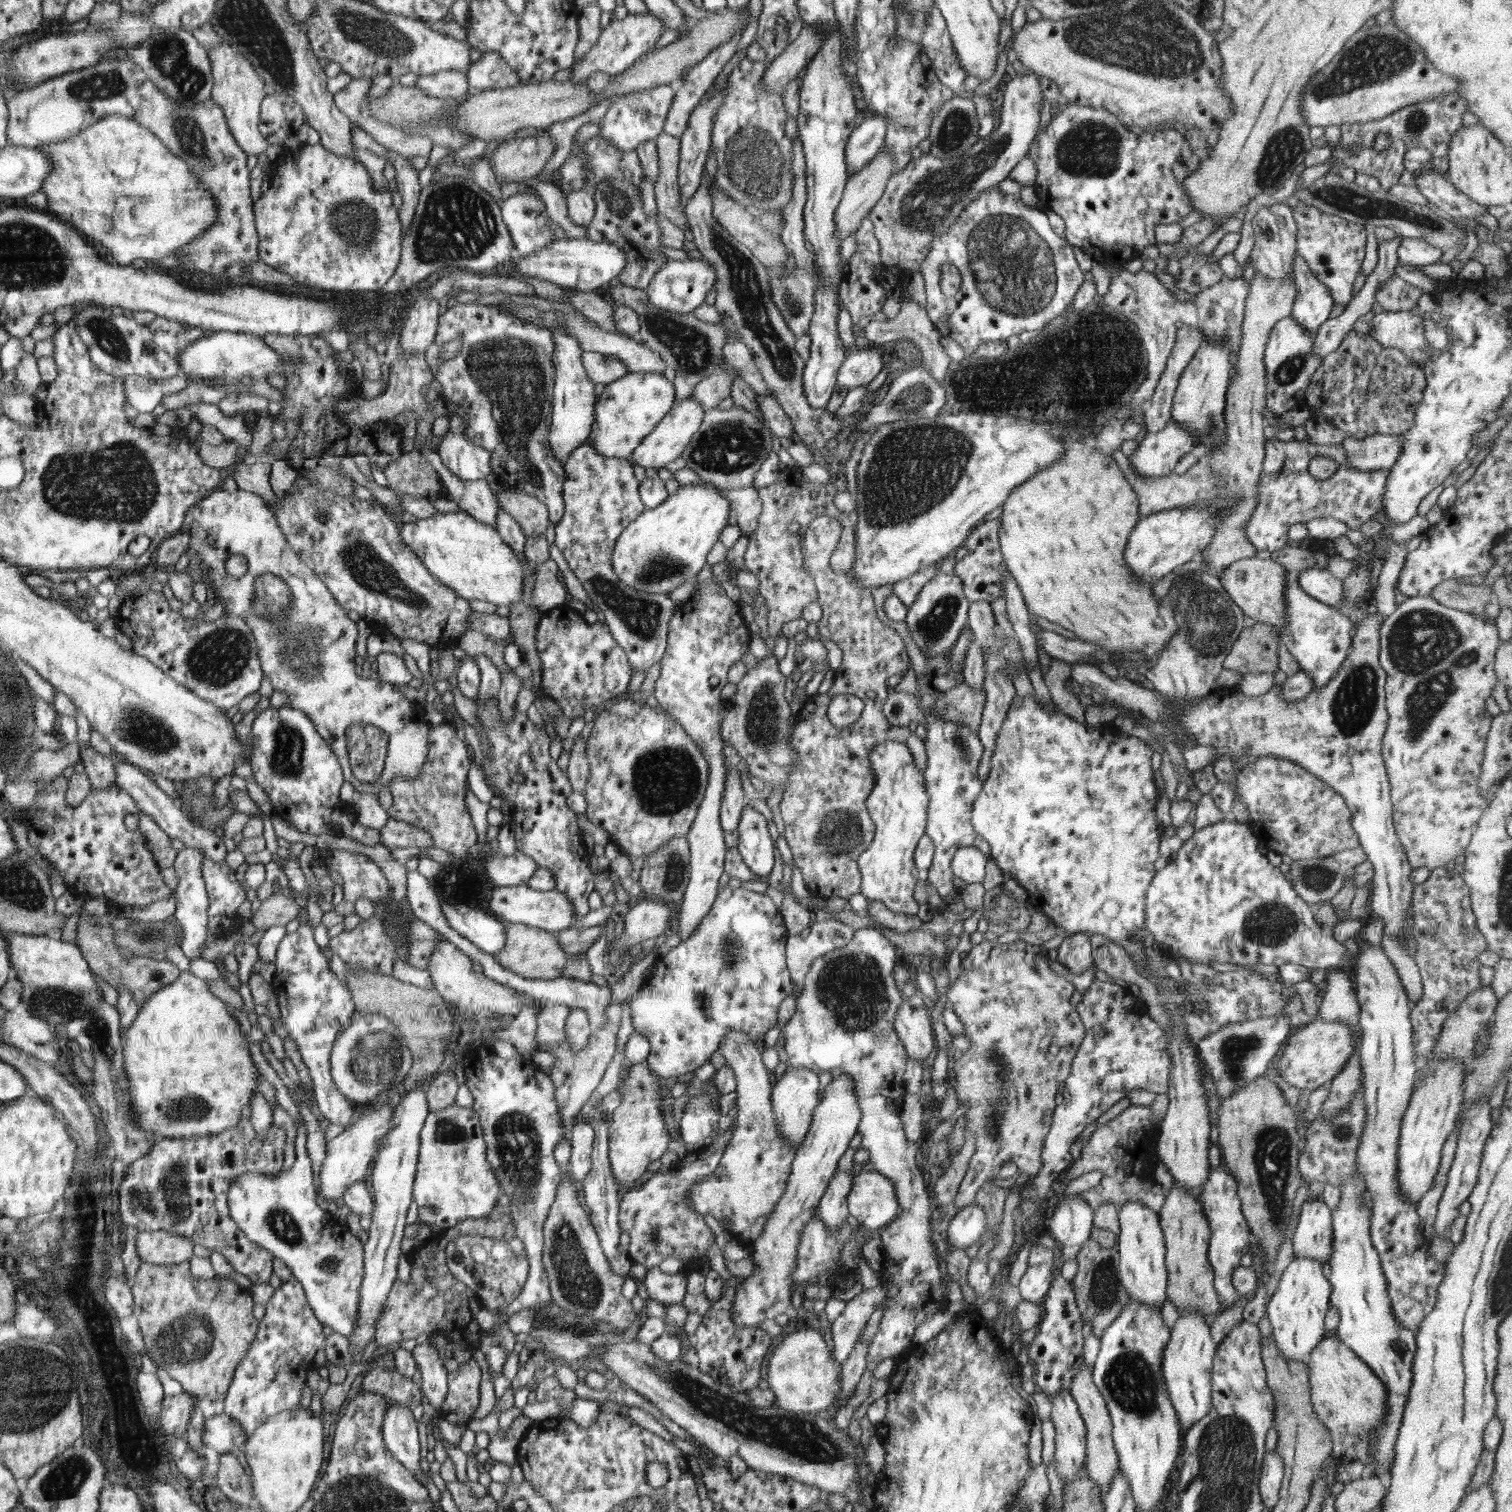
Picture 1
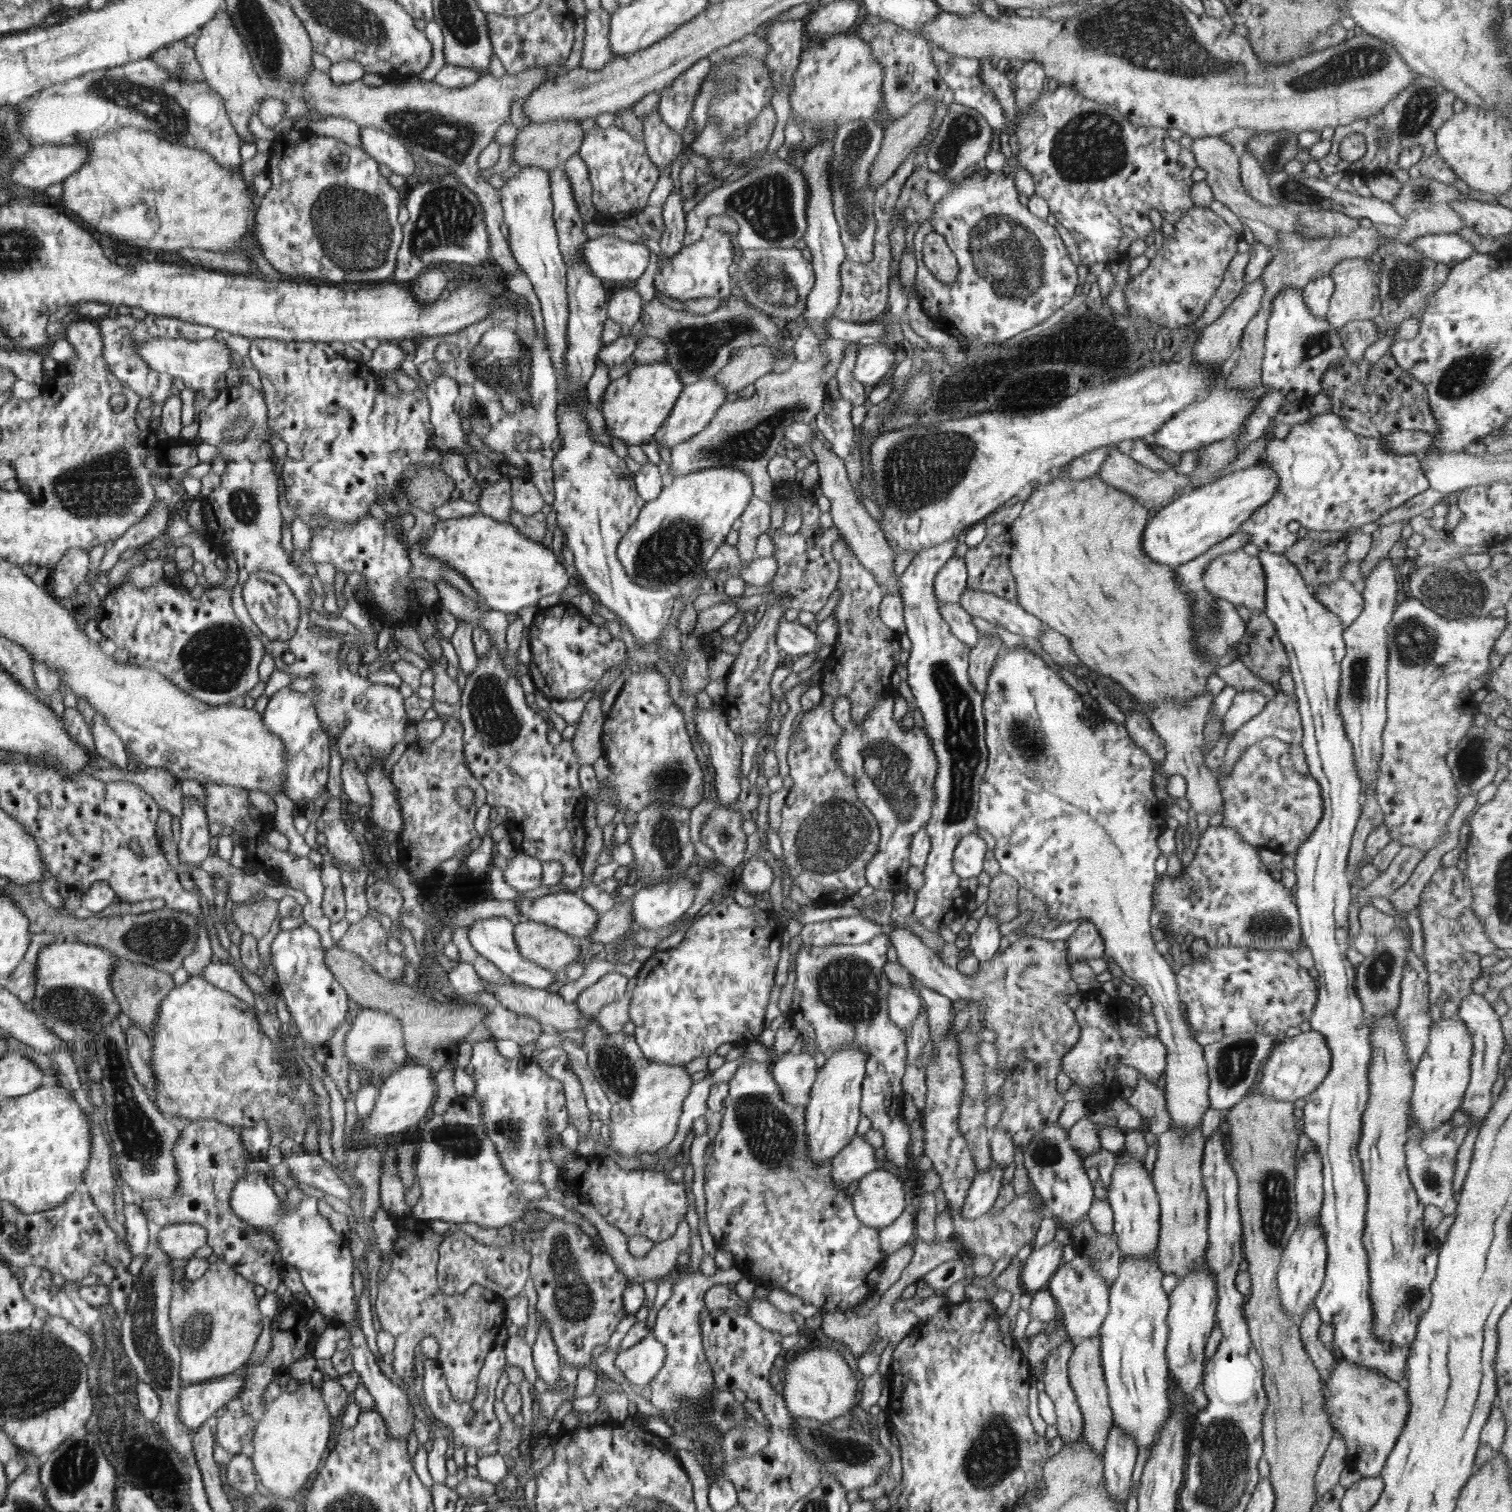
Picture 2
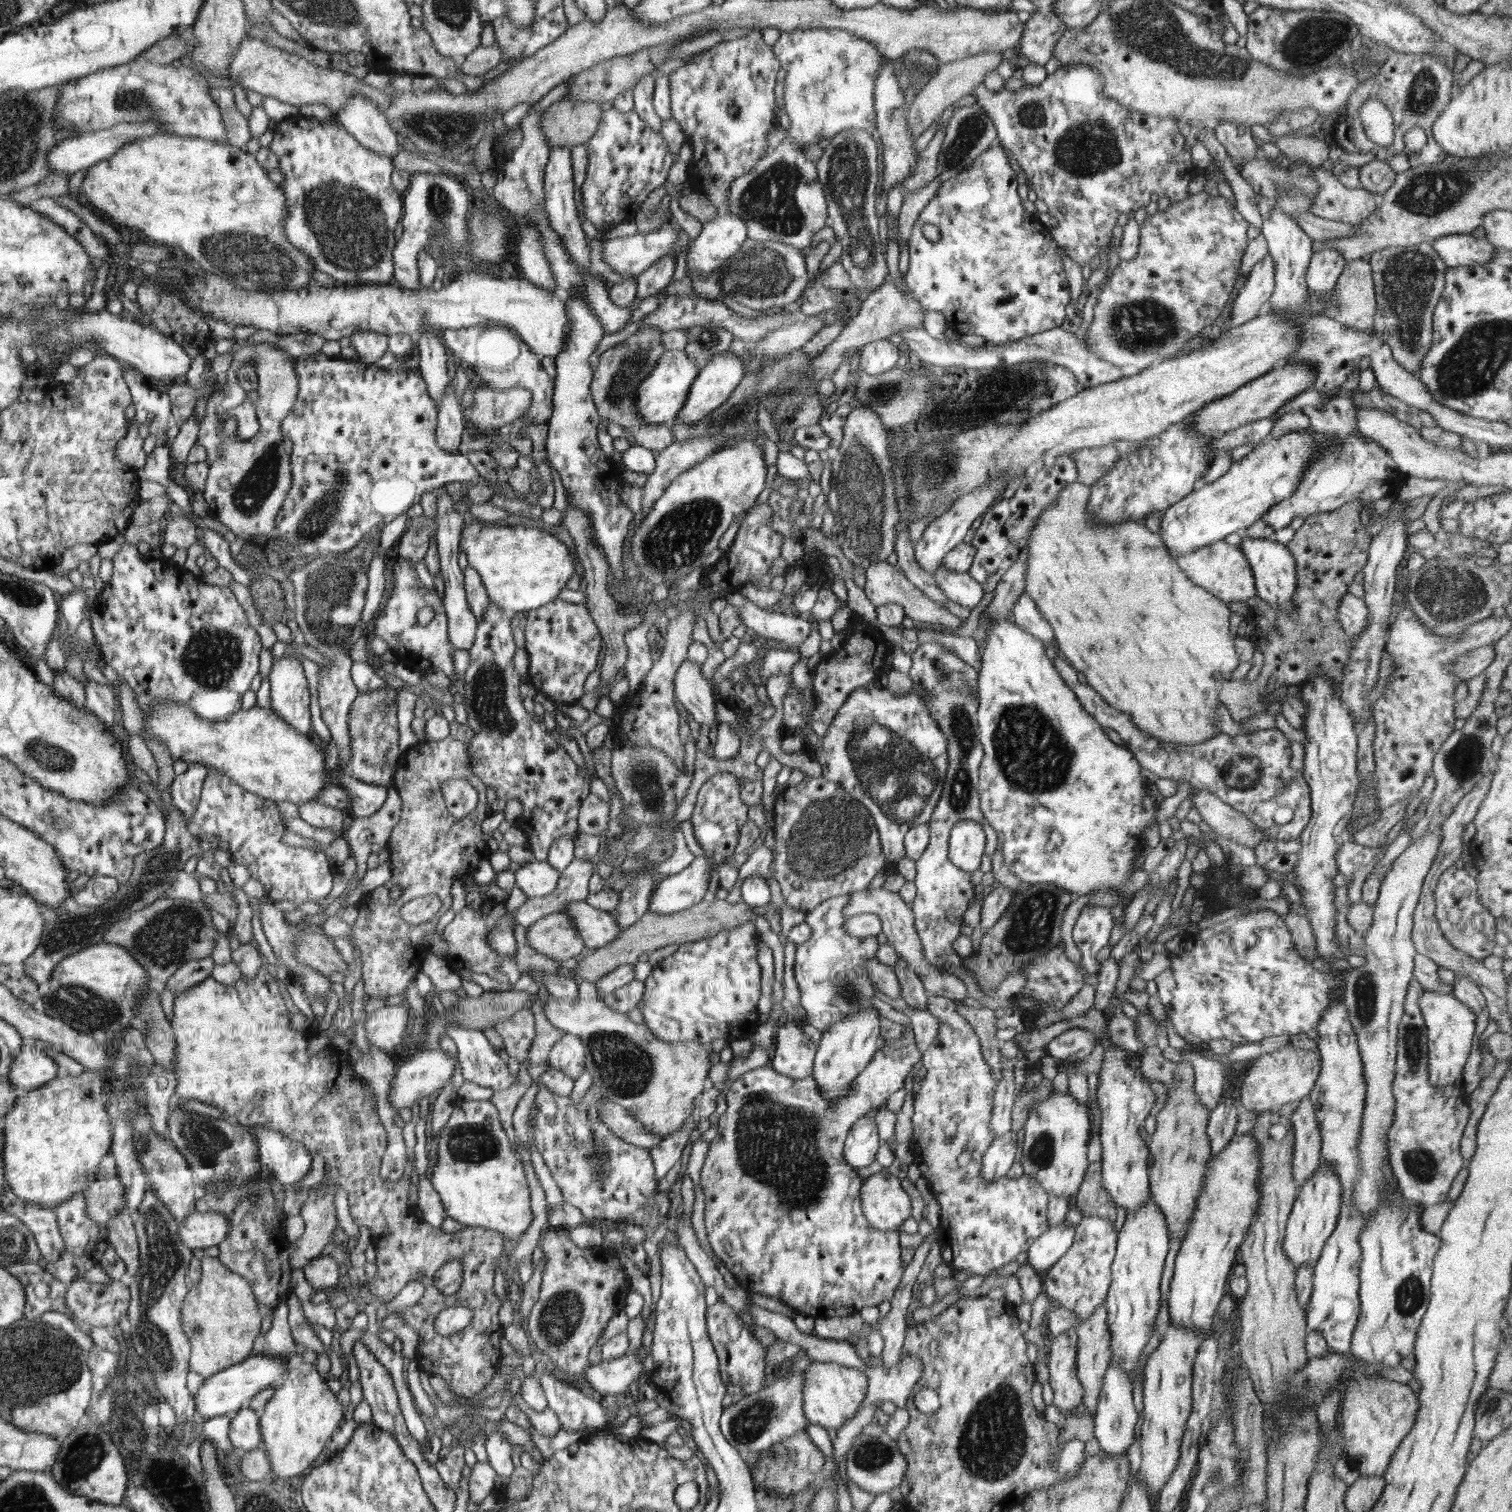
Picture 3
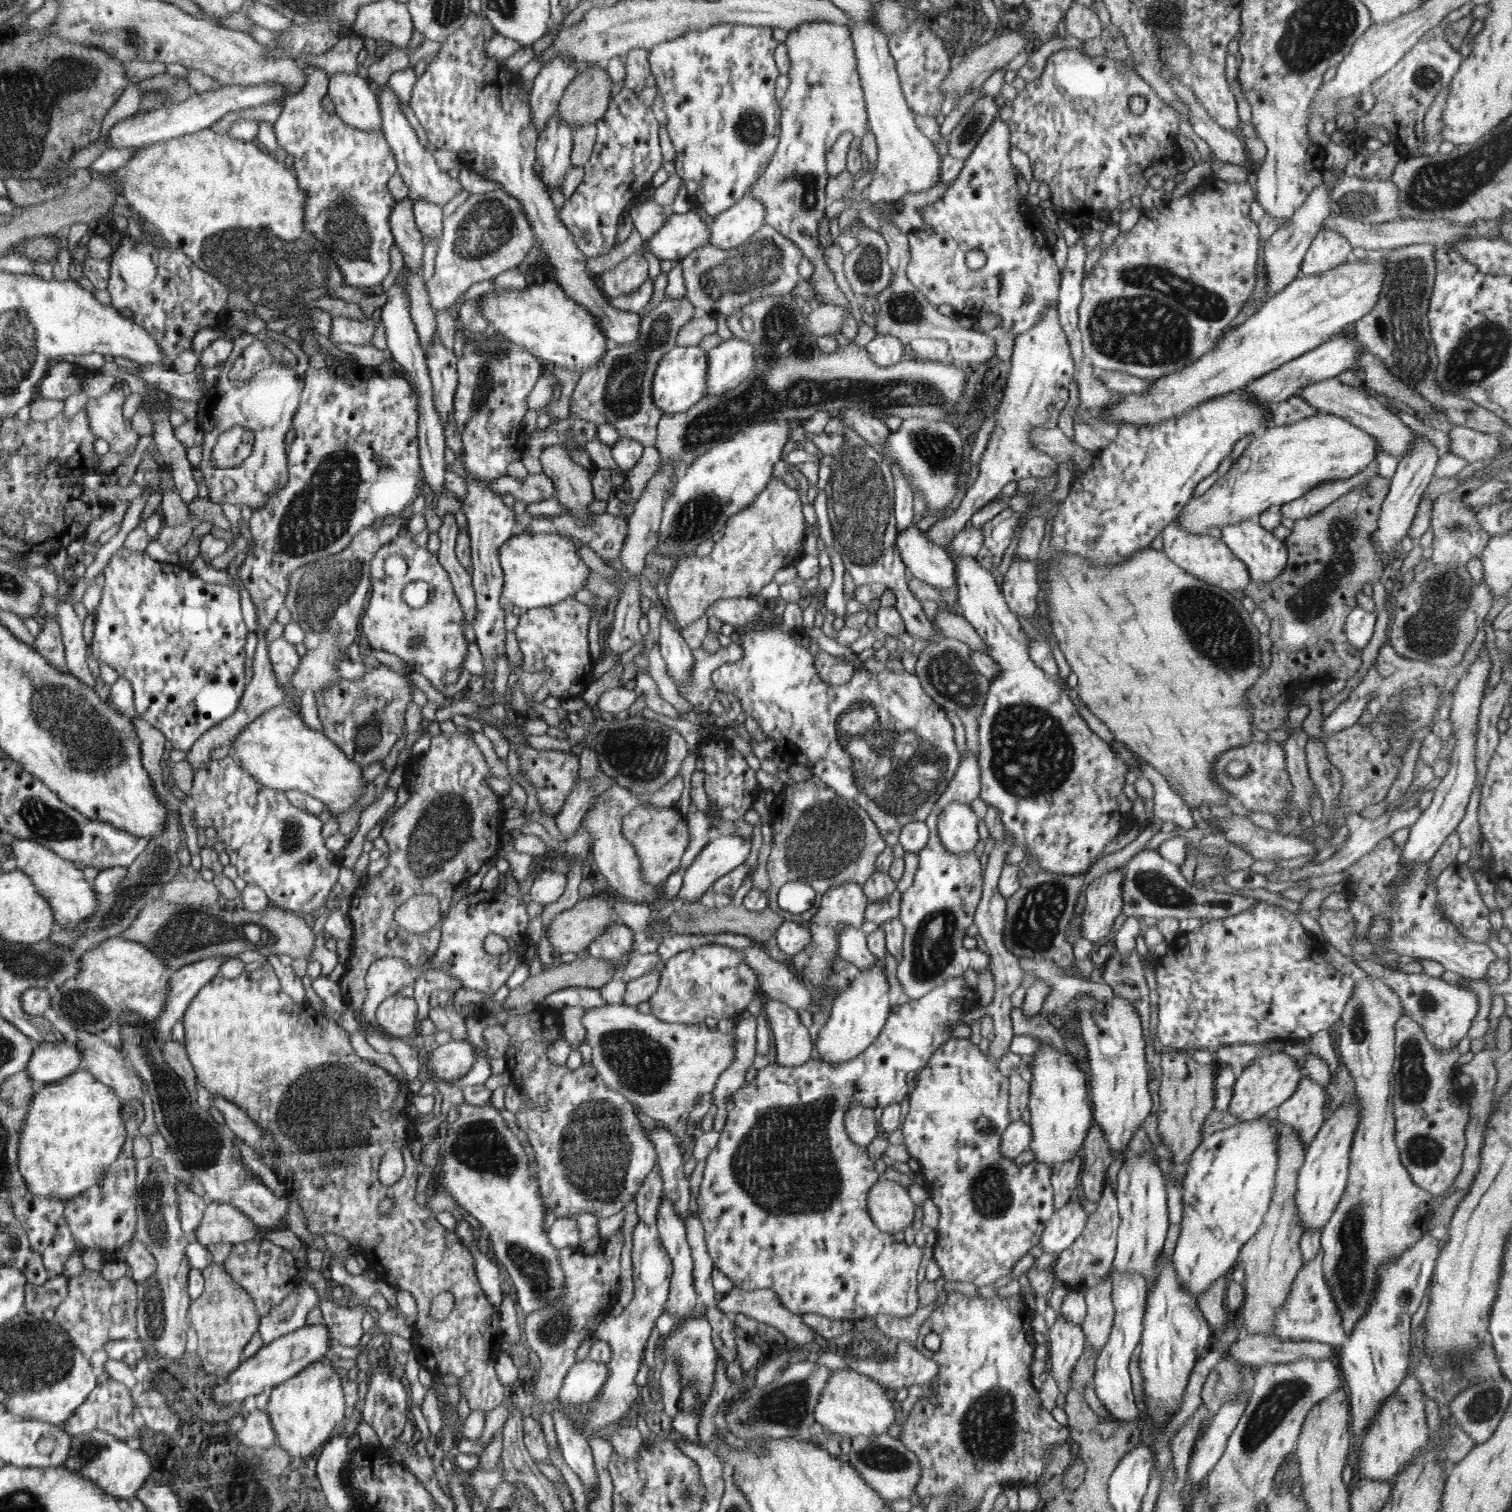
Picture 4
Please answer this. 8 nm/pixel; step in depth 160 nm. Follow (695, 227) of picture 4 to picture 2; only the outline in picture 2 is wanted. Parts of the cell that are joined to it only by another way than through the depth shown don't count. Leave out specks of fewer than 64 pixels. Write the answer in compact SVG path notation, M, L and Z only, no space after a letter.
M602 235L581 244L581 255L601 280L637 280L650 264L650 248L643 242Z

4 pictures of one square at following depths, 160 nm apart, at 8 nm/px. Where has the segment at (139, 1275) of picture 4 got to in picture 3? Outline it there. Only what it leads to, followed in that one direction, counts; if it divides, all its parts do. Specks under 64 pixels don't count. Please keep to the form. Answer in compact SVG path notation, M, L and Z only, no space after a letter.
M126 1203L121 1212L109 1222L106 1233L107 1240L114 1246L116 1254L125 1262L126 1273L134 1277L140 1266L139 1240Z

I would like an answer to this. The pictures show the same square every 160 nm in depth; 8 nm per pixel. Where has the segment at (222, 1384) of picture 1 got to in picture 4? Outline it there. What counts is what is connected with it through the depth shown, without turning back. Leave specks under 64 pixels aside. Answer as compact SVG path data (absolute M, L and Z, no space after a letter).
M222 1264L206 1266L203 1278L205 1288L189 1306L189 1322L199 1334L197 1353L205 1372L222 1379L241 1366L246 1344L259 1332L260 1314L250 1294L226 1273Z

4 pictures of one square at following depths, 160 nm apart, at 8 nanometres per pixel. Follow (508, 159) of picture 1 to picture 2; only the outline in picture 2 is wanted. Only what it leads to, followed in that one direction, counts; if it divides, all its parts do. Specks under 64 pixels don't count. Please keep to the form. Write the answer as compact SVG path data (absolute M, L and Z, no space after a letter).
M554 120L542 124L525 123L514 140L516 149L514 149L512 168L538 165L551 171L558 166L562 167L568 159L581 150L585 135L579 120Z

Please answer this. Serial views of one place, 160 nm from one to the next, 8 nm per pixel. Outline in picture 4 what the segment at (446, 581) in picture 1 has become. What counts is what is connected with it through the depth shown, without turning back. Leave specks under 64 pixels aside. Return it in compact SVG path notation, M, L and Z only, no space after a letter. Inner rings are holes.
M518 532L513 534L499 550L499 561L505 573L501 597L508 599L522 611L554 607L564 598L574 598L586 586L588 568L580 562L576 548L568 537L550 533ZM582 582L582 584L580 584Z

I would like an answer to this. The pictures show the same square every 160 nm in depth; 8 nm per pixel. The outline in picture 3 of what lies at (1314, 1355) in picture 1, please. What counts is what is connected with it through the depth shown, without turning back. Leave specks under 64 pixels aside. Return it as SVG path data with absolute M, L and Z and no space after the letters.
M1350 1377L1341 1407L1345 1454L1359 1470L1360 1476L1383 1476L1396 1449L1414 1426L1419 1398L1407 1383L1380 1377Z

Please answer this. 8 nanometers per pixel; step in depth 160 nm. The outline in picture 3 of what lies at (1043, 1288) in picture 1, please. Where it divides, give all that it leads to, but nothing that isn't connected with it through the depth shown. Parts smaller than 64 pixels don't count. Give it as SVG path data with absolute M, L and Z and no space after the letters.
M1062 1221L1053 1227L1048 1227L1028 1247L1028 1262L1037 1273L1043 1275L1060 1260L1072 1246L1076 1227L1067 1221Z

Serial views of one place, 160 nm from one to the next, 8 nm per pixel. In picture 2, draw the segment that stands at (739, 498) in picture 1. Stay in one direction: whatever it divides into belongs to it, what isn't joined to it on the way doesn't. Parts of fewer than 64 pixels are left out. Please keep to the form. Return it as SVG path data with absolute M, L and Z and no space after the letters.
M754 496L738 521L739 539L736 545L738 556L748 565L755 556L758 536L769 530L771 525L771 506Z

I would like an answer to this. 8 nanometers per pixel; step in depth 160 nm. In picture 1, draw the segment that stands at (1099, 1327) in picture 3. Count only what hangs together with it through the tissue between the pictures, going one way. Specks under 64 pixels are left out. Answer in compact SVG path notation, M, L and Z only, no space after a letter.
M1083 1362L1078 1374L1072 1377L1069 1392L1076 1401L1079 1414L1087 1430L1086 1468L1090 1478L1101 1488L1103 1500L1109 1489L1111 1480L1119 1468L1119 1456L1115 1449L1115 1444L1113 1443L1113 1424L1109 1416L1106 1401L1099 1391L1099 1388L1094 1384L1091 1368L1086 1363Z

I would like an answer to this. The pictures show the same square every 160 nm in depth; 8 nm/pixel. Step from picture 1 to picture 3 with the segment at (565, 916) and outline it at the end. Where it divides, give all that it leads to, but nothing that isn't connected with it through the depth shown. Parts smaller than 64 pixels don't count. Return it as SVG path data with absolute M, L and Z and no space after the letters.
M575 900L575 902L571 902L558 913L566 913L573 918L574 926L576 926L578 934L585 942L587 952L606 947L619 936L616 916L612 913L604 912L602 909L594 908L593 905L588 904L585 900Z

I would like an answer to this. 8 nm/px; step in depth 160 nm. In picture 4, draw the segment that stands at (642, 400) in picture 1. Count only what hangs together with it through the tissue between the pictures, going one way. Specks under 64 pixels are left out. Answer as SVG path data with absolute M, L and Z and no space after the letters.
M699 346L675 347L660 360L652 380L652 402L663 414L686 412L706 396L709 356Z

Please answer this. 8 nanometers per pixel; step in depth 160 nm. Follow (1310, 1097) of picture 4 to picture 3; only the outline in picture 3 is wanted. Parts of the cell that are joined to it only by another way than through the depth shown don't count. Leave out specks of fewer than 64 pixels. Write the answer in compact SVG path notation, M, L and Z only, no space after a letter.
M1308 1096L1301 1099L1292 1112L1291 1125L1295 1135L1292 1166L1298 1190L1312 1176L1321 1160L1321 1134L1316 1111Z

